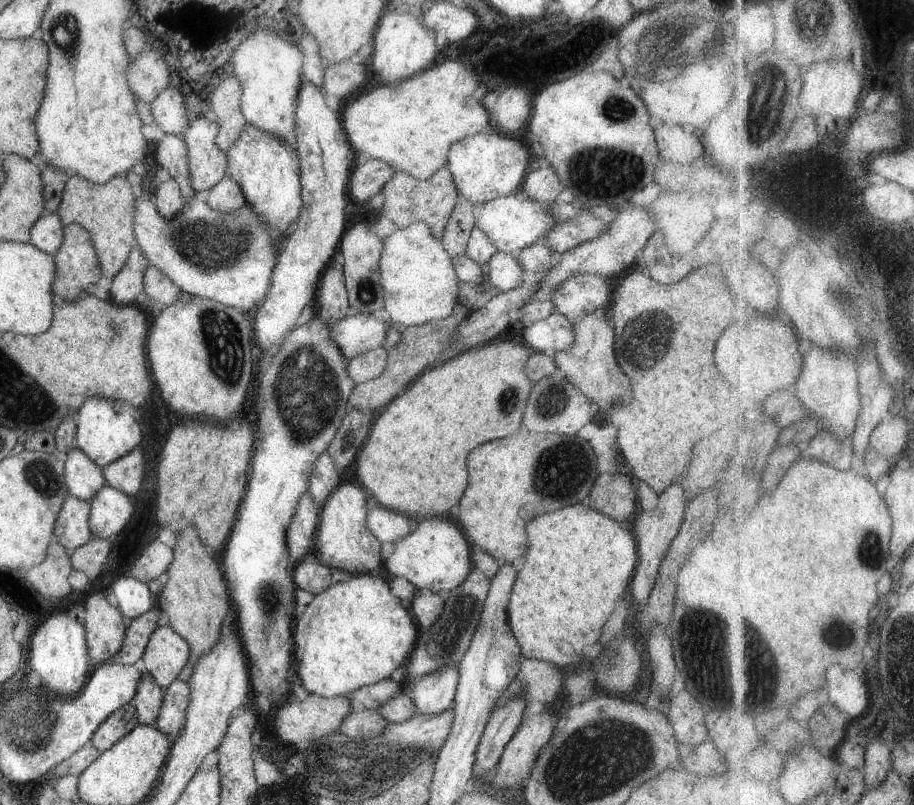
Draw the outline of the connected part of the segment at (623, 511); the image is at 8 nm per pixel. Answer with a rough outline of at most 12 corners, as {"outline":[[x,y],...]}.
{"outline":[[600,473],[586,503],[626,525],[636,512],[634,479]]}

